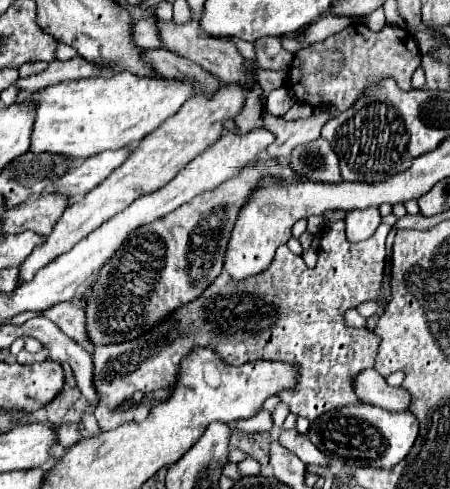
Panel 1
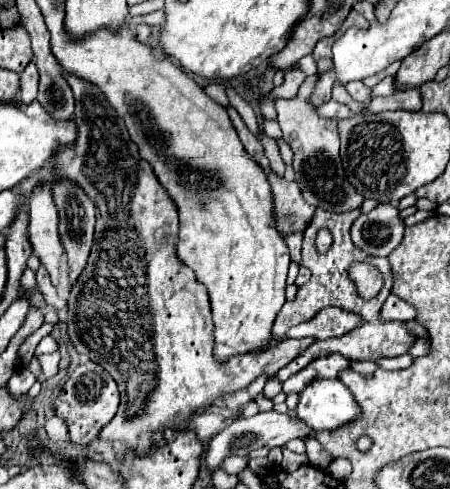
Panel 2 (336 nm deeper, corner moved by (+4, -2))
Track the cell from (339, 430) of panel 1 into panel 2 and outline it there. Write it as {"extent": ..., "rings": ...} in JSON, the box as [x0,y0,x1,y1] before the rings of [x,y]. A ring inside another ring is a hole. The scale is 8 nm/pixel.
{"extent":[296,379,362,431],"rings":[[[340,379],[310,383],[300,395],[296,413],[312,431],[336,431],[362,417],[352,391]]]}

